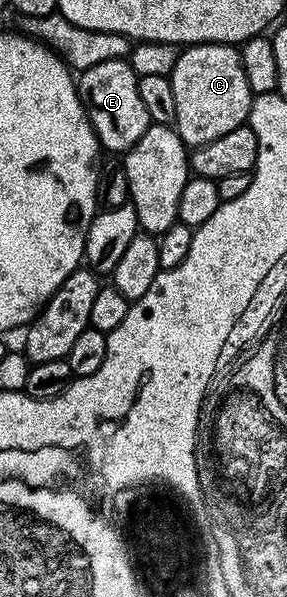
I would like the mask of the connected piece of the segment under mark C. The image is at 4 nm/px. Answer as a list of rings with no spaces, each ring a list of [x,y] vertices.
[[[188,45],[179,52],[175,67],[169,74],[172,96],[176,99],[176,119],[173,128],[178,130],[180,139],[187,147],[197,147],[236,131],[236,127],[247,124],[250,119],[252,94],[248,79],[244,79],[241,52],[232,45]]]

